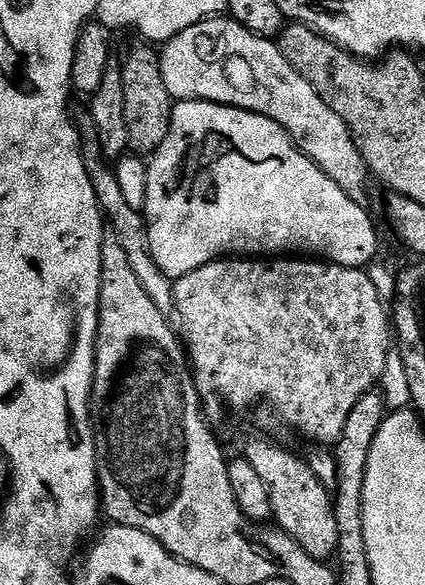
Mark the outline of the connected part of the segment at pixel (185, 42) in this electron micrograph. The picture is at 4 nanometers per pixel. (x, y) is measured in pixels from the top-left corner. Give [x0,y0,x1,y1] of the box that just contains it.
[159,17,371,204]

